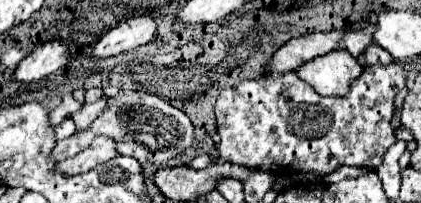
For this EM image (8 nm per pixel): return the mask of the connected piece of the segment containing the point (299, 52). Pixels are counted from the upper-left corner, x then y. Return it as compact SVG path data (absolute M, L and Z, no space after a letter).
M341 30L331 32L315 32L293 38L285 42L267 62L267 72L291 72L297 70L299 64L305 64L317 56L323 56L339 46L343 38Z

